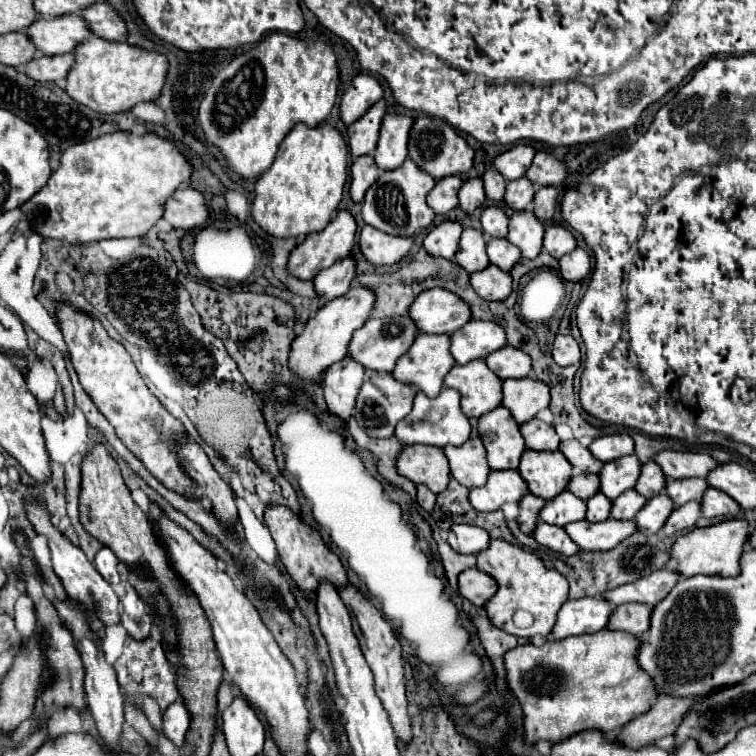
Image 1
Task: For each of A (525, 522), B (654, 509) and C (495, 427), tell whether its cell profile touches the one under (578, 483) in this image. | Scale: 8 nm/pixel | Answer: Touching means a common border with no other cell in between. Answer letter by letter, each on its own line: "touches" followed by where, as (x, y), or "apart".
A: apart
B: apart
C: apart

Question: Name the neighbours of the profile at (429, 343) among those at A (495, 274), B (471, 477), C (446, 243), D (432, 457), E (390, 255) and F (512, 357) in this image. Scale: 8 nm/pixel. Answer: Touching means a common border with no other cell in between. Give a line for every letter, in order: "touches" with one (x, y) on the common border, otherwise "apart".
A: apart
B: apart
C: apart
D: apart
E: apart
F: apart

